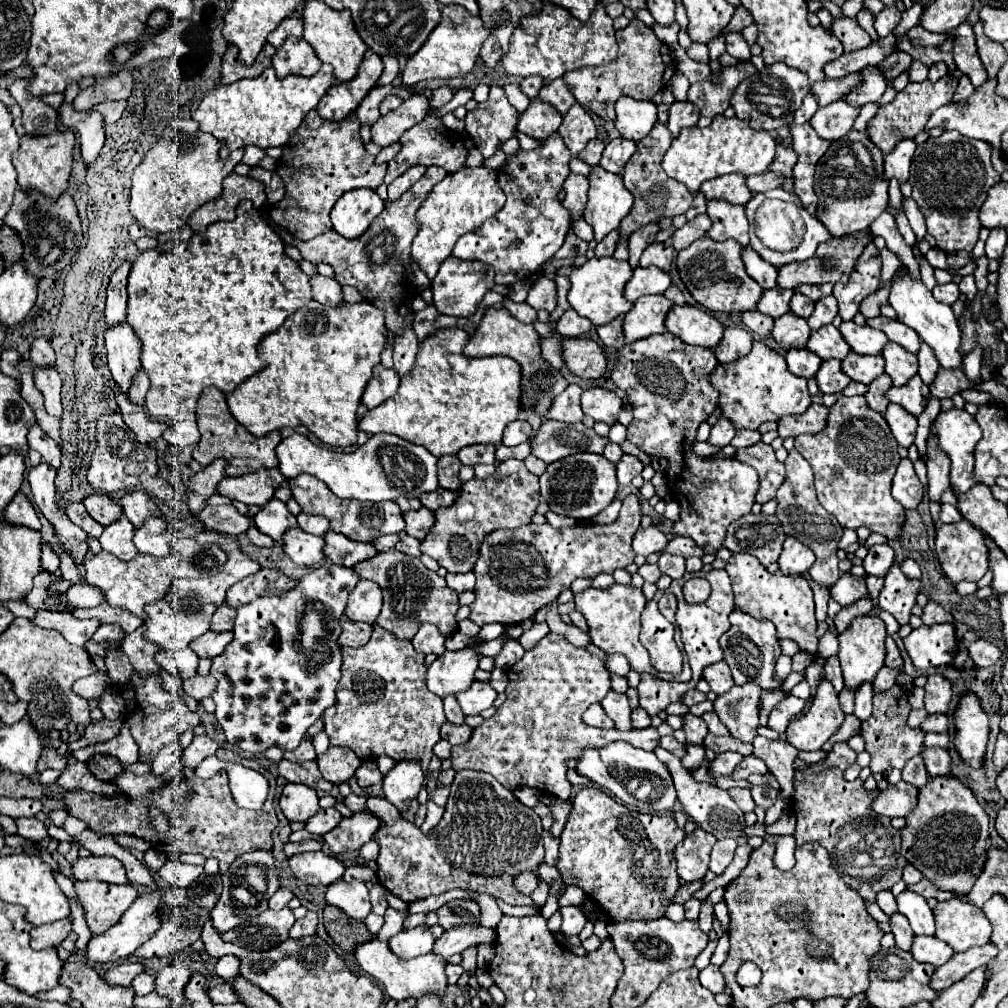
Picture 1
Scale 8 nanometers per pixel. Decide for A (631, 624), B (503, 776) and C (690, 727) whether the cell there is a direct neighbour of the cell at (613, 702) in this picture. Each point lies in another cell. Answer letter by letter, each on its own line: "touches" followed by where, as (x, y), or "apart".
A: apart
B: touches (622, 731)
C: apart

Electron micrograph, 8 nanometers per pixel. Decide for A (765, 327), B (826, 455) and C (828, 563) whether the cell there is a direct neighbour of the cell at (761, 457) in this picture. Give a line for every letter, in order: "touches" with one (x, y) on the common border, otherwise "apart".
A: apart
B: apart
C: touches (783, 481)

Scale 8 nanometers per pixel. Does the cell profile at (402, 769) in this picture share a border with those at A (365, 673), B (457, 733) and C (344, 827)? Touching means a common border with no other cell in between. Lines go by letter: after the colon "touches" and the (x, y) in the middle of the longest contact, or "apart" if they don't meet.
A: touches (415, 760)
B: apart
C: apart

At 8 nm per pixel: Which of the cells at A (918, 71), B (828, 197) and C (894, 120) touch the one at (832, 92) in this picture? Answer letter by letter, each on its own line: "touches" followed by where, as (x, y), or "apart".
A: apart
B: apart
C: apart

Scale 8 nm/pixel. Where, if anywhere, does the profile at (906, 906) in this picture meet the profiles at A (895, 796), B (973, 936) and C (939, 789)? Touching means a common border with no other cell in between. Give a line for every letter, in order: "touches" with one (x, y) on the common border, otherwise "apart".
A: apart
B: touches (934, 921)
C: apart

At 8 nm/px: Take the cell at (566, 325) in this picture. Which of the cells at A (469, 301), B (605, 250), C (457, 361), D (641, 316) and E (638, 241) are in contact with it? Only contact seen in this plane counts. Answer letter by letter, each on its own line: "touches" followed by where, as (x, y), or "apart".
A: apart
B: apart
C: apart
D: apart
E: apart

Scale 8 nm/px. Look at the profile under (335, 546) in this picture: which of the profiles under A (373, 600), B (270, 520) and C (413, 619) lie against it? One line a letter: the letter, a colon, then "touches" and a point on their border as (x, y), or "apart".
A: apart
B: apart
C: touches (364, 560)

